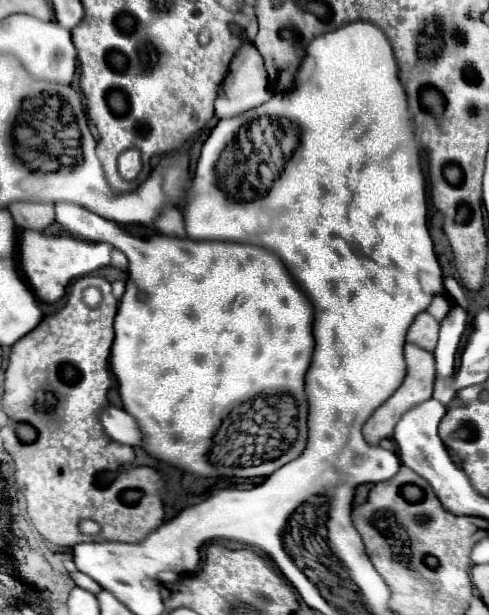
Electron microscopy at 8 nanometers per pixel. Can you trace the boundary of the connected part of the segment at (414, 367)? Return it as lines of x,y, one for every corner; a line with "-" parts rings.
405,344
405,362
407,362
407,376
403,380
403,384
397,388
397,392
385,402
381,404
371,418
365,422
363,426
363,436
369,444
379,444
379,440
383,438
391,438
393,436
393,428
399,422
399,418
411,410
413,406
417,406
419,402
425,402
433,396
433,382
435,382
435,358
431,352
415,346
415,344

